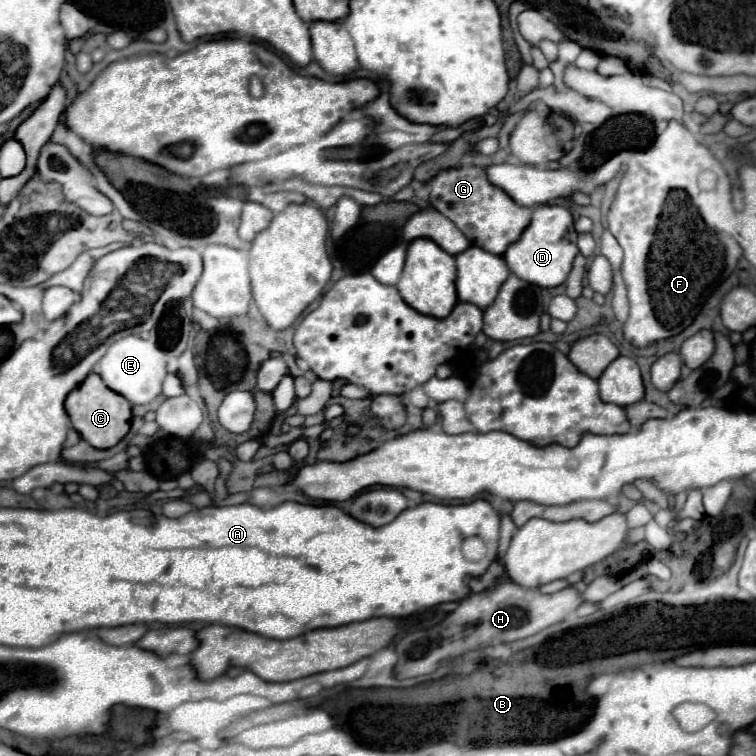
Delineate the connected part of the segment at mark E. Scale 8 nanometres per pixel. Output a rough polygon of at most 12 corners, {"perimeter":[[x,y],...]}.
{"perimeter":[[129,335],[99,361],[99,377],[131,405],[161,395],[155,345]]}

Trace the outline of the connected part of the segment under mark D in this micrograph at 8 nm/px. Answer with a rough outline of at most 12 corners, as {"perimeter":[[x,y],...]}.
{"perimeter":[[537,205],[503,259],[519,279],[549,289],[579,249],[573,215]]}

